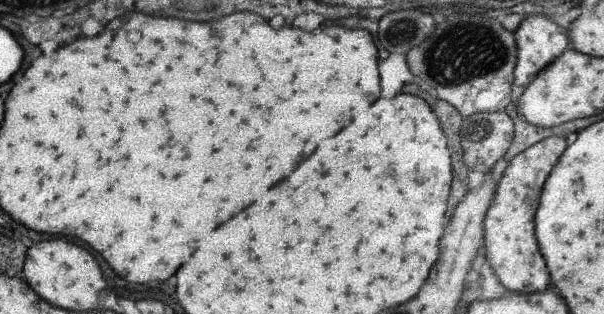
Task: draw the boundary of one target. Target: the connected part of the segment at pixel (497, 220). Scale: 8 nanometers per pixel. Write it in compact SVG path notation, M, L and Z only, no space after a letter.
M547 136L513 156L509 164L501 164L495 196L483 220L483 248L487 268L493 268L507 294L515 292L525 296L531 292L543 292L549 284L549 276L535 240L535 212L543 184L557 160L563 156L565 148L567 144L563 138Z

